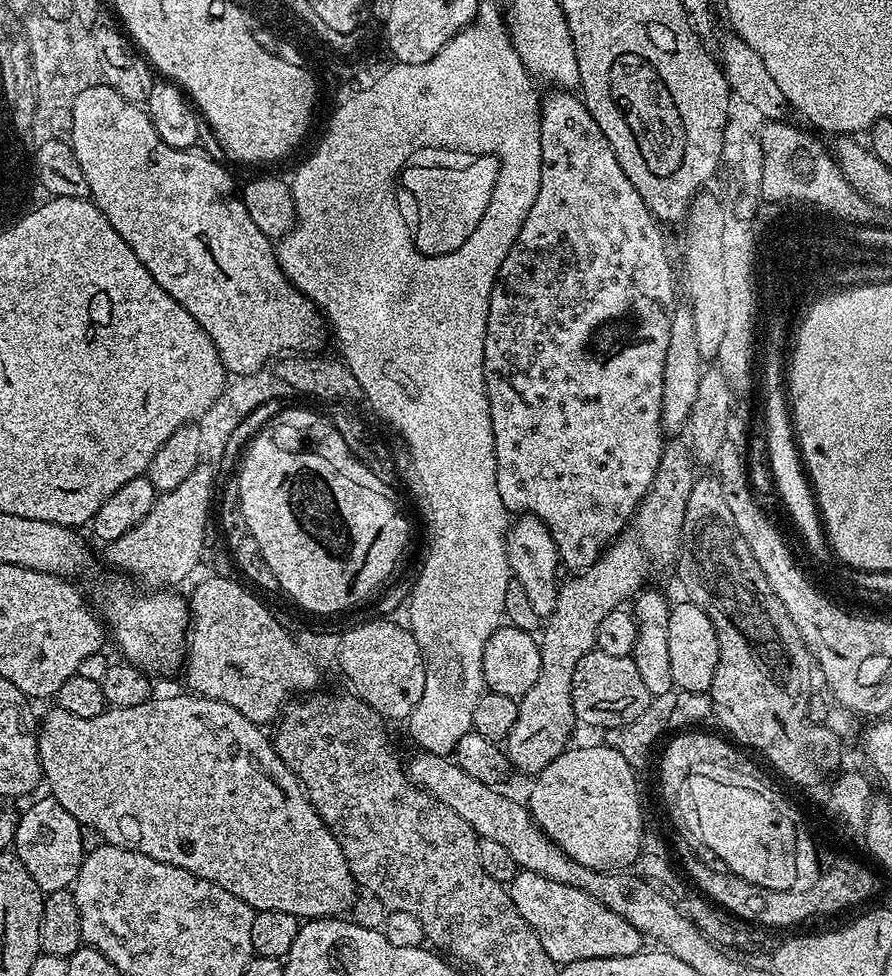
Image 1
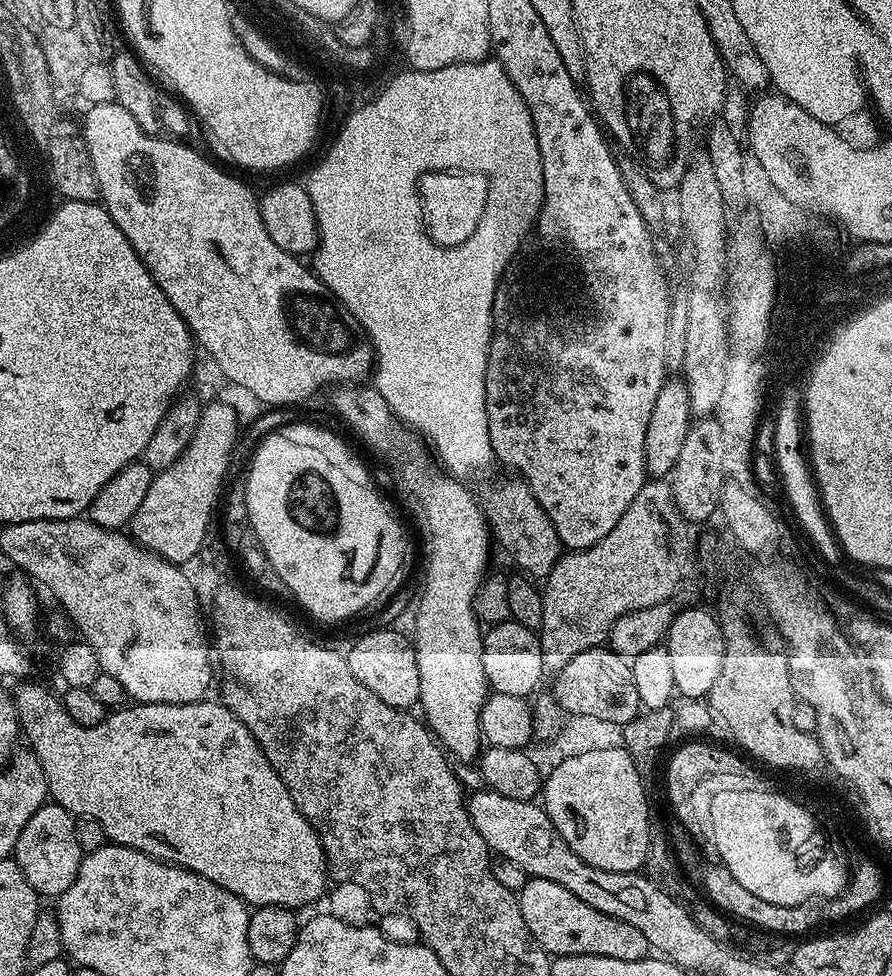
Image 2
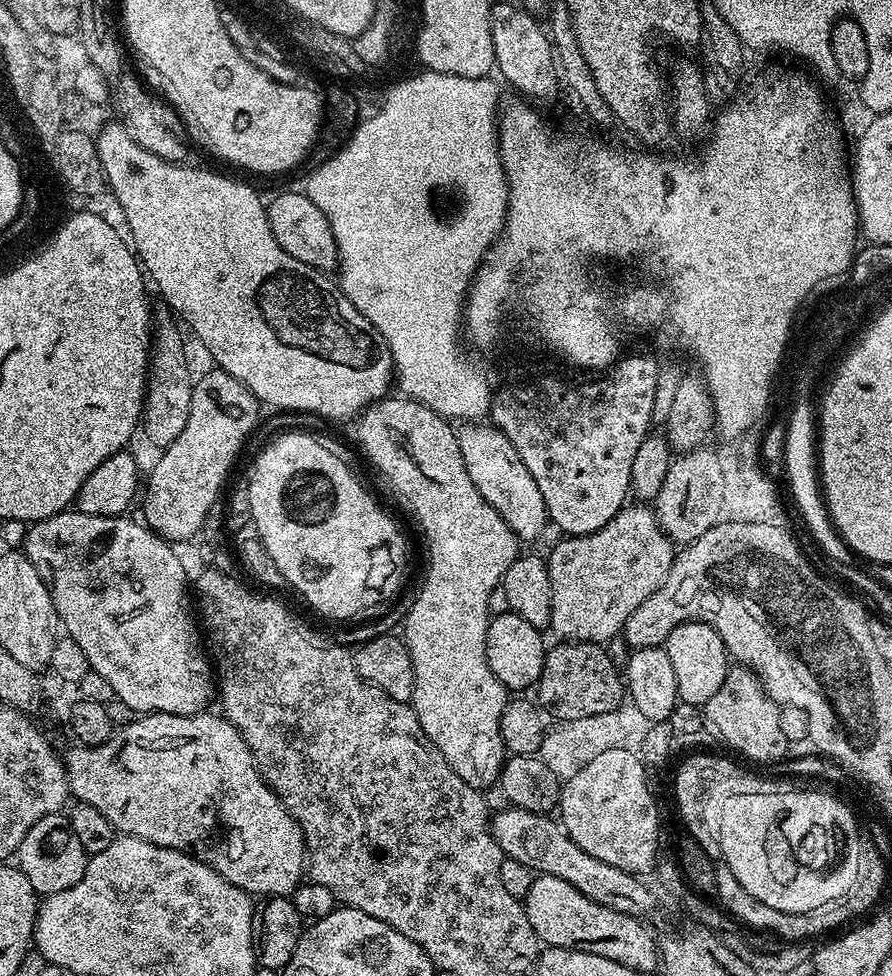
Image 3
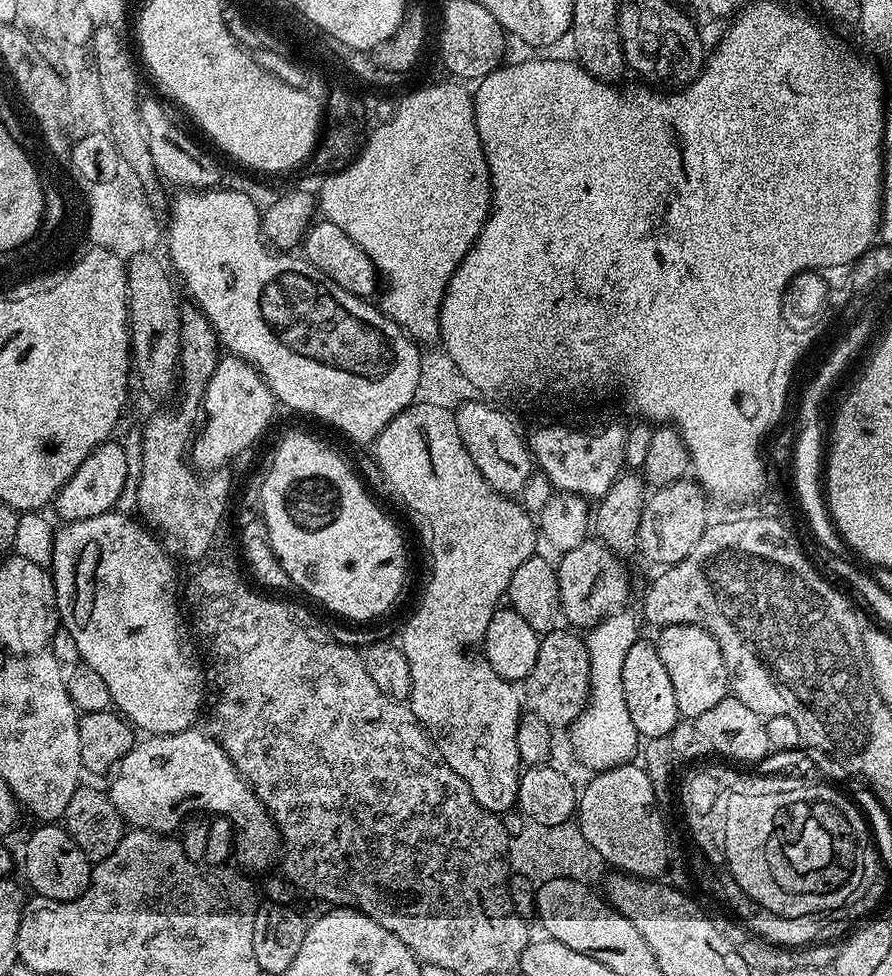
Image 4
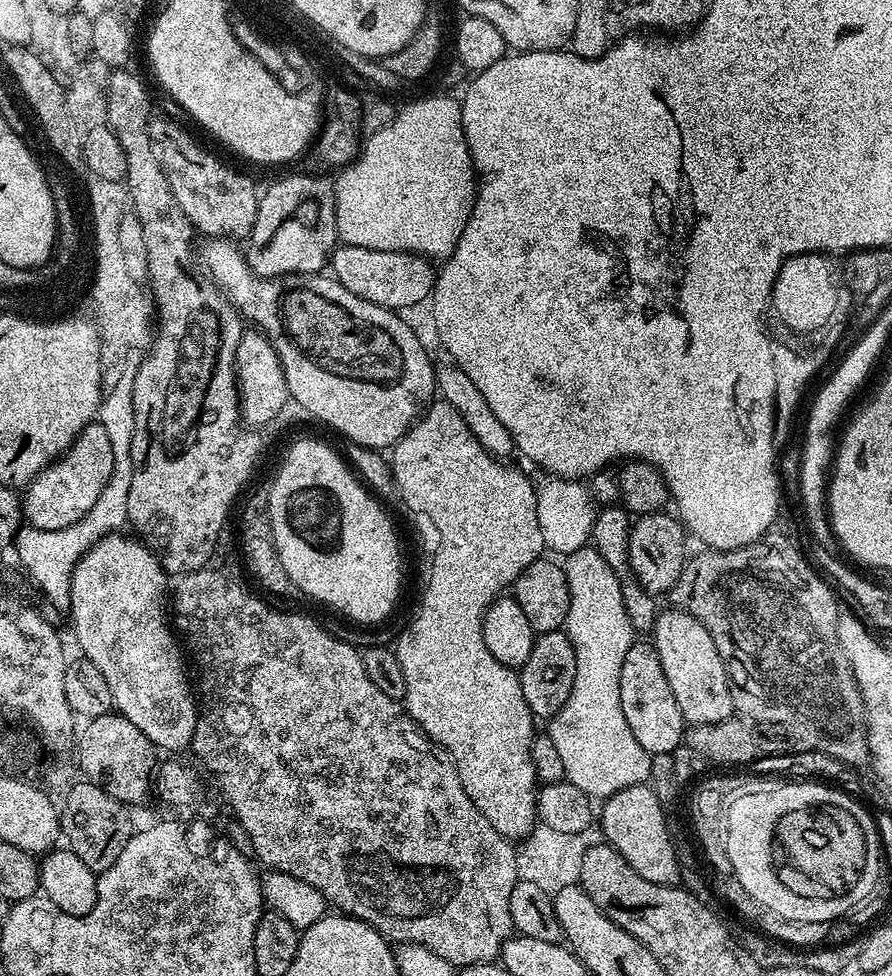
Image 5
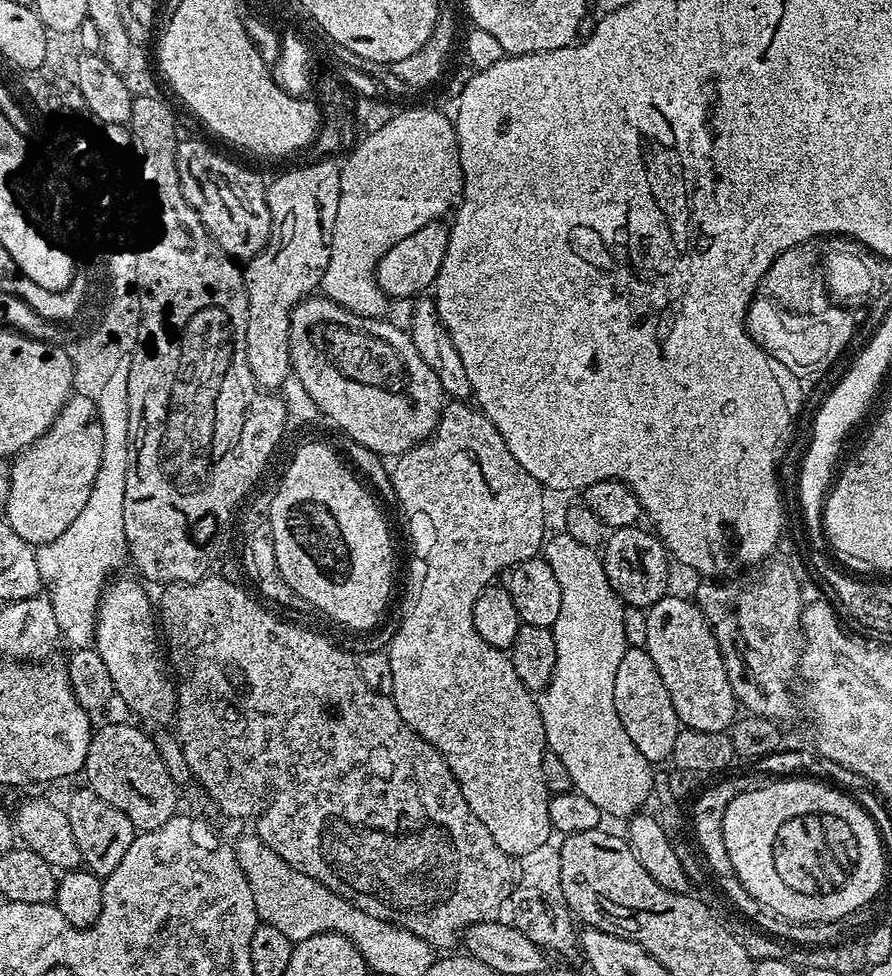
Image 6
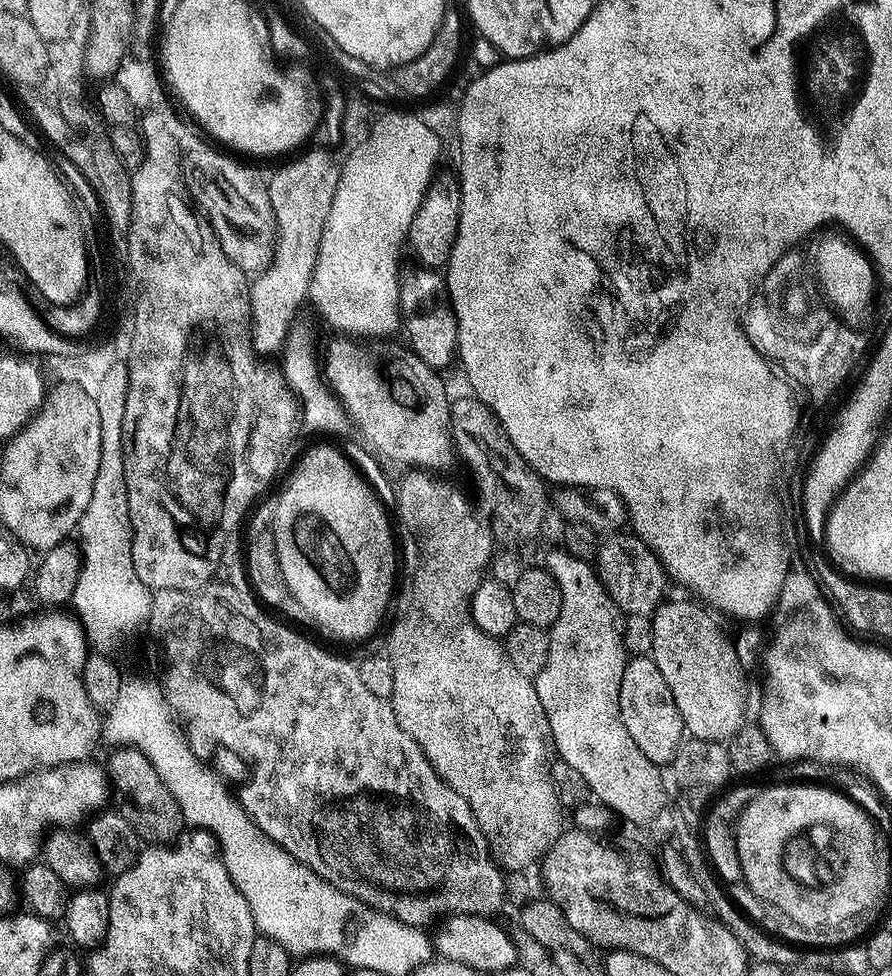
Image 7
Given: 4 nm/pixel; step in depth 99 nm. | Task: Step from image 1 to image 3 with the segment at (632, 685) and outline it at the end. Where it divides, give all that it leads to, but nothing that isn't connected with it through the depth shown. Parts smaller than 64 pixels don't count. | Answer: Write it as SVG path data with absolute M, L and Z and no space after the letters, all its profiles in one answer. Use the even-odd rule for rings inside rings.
M556 642L544 653L542 674L534 692L540 695L539 703L549 713L552 711L557 721L606 714L616 710L626 700L626 684L621 669L619 672L615 663L617 661L601 645Z

